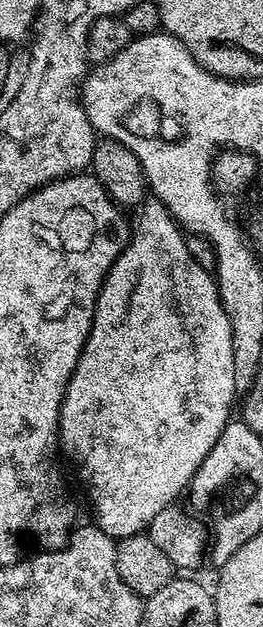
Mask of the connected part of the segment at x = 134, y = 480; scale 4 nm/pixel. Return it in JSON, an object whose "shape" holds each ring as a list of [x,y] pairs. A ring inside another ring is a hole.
{"shape":[[[152,195],[146,196],[139,206],[141,214],[137,217],[137,225],[132,226],[131,236],[137,240],[137,311],[127,311],[123,319],[109,323],[105,327],[91,327],[87,335],[87,343],[83,343],[83,351],[79,355],[79,363],[75,363],[75,371],[67,383],[67,391],[63,395],[61,414],[59,415],[59,449],[77,464],[81,477],[90,485],[89,501],[93,504],[93,517],[98,529],[114,539],[130,537],[136,533],[144,533],[149,524],[159,515],[159,511],[170,508],[180,493],[189,488],[190,481],[199,471],[203,459],[211,455],[211,447],[215,447],[215,439],[223,435],[225,426],[231,420],[235,401],[238,396],[235,387],[235,351],[231,347],[231,321],[227,319],[227,311],[223,311],[221,296],[217,290],[214,274],[209,273],[193,258],[189,250],[186,234],[180,225],[173,220],[167,207]]]}

